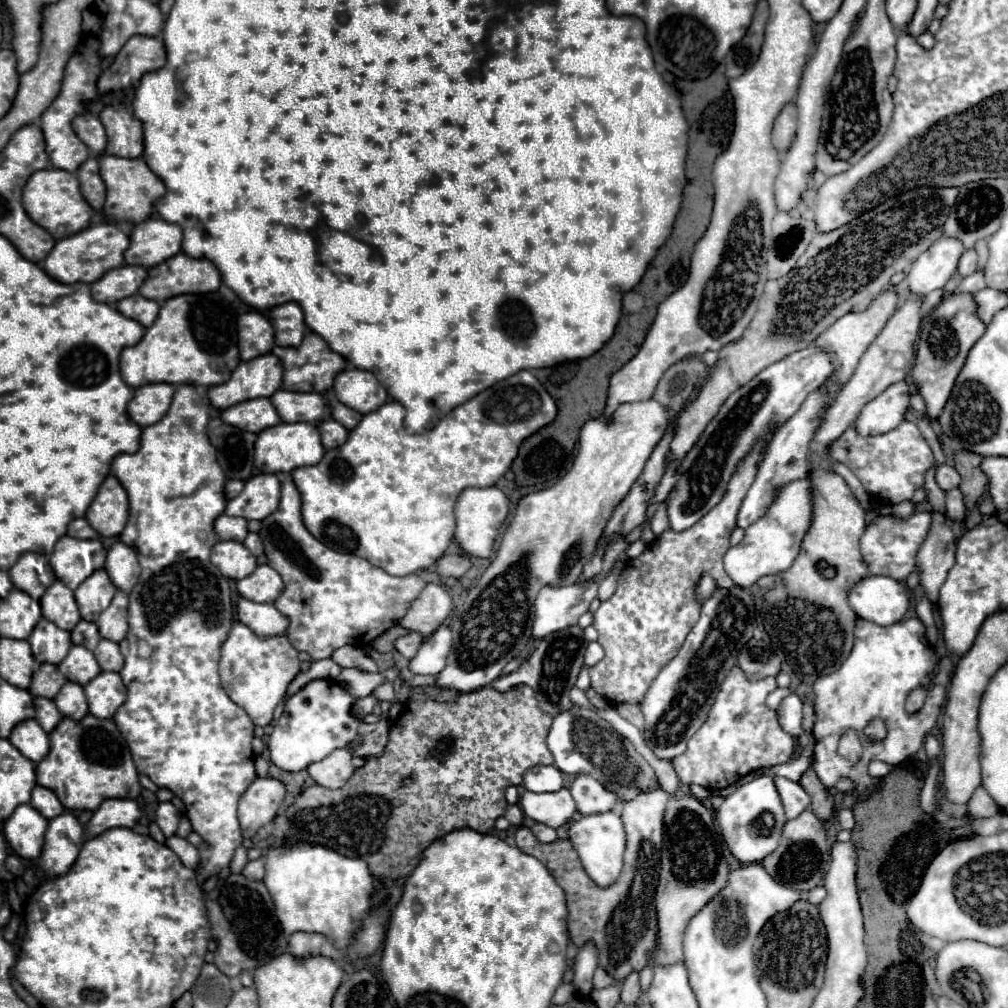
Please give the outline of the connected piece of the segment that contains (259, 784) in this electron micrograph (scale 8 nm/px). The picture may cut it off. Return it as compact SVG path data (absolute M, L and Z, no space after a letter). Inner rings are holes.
M256 779L238 803L238 821L242 835L252 839L260 827L268 825L278 815L284 795L286 787L278 779Z

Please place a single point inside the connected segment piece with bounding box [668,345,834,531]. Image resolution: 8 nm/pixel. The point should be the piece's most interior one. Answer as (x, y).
(774, 395)

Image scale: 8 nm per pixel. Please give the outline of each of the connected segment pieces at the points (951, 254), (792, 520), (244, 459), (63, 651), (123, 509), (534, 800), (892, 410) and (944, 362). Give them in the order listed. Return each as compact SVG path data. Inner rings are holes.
M942 237L928 251L924 251L910 267L906 275L906 287L910 293L920 297L930 291L942 289L948 279L956 273L956 265L964 247L958 239Z
M808 479L792 481L784 487L768 513L746 529L740 545L730 547L724 555L724 569L738 587L752 587L764 575L786 571L800 551L800 543L812 523L812 483Z
M220 419L210 421L208 437L218 449L218 463L228 479L248 479L254 473L252 463L252 445L256 435L240 431L232 425L222 423Z
M48 619L38 621L32 635L28 637L28 643L34 651L36 661L54 663L54 665L58 665L72 647L70 633L62 631L60 627L54 627L54 623L50 623Z
M108 475L86 511L86 521L102 537L118 537L128 521L128 495L114 475Z
M562 787L556 793L530 793L524 791L520 797L520 807L526 817L558 829L560 825L568 823L574 817L574 799L568 787Z
M906 381L890 385L882 395L866 403L856 419L856 431L862 437L882 435L892 431L902 419L904 411L910 407L910 389Z
M950 295L940 303L940 307L934 309L928 319L924 319L916 361L912 367L912 381L926 403L926 419L936 421L940 417L970 347L982 337L984 331L986 325L976 317L976 303L972 295Z

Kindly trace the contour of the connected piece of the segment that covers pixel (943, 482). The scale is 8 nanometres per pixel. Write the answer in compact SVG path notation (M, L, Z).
M948 463L938 465L938 467L936 467L936 483L938 483L938 487L940 487L942 491L948 491L948 489L954 489L954 487L960 485L960 475L958 475L958 471L956 471L952 465L948 465Z

